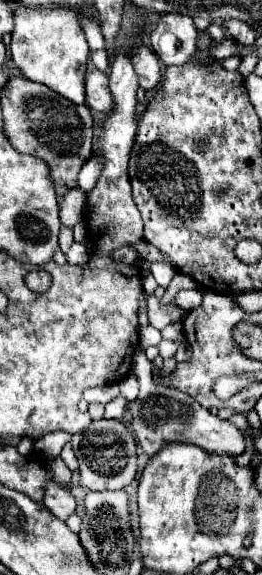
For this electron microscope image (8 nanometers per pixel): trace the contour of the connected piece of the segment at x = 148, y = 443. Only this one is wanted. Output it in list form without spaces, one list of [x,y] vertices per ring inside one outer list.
[[[138,346],[132,358],[132,372],[140,382],[140,396],[130,404],[134,414],[132,432],[148,456],[154,456],[168,442],[190,442],[212,454],[238,456],[244,452],[244,436],[234,424],[220,420],[178,388],[168,388],[152,380],[152,362],[146,358],[142,346]]]

